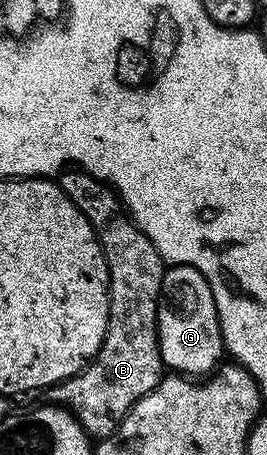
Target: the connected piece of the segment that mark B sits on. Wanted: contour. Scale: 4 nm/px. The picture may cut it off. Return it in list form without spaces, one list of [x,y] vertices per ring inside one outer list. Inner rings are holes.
[[[68,167],[59,174],[58,184],[61,191],[68,196],[86,215],[91,223],[96,237],[100,240],[100,249],[104,252],[104,262],[108,264],[108,330],[100,344],[100,350],[93,355],[92,360],[73,377],[67,377],[46,390],[46,397],[51,404],[61,406],[74,414],[76,421],[86,430],[89,438],[103,439],[117,429],[122,419],[165,376],[166,366],[160,358],[158,347],[158,331],[156,330],[156,316],[160,302],[160,288],[166,262],[160,258],[154,243],[146,239],[146,235],[128,216],[115,189],[104,184],[94,175],[79,167]]]

